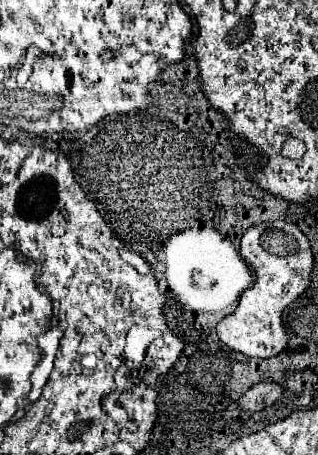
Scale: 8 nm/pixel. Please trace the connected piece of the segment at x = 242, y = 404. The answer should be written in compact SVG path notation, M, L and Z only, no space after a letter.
M259 382L255 384L253 388L249 388L243 398L239 398L237 406L245 412L257 412L261 408L267 408L271 406L273 402L277 402L281 398L283 390L277 386L277 384L271 384L271 382Z

